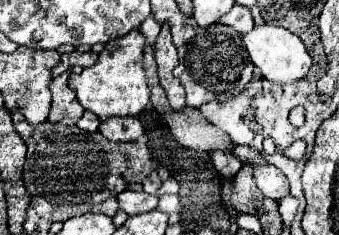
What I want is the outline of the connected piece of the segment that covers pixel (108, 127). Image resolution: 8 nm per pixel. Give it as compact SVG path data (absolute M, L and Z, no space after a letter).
M125 116L125 118L109 118L103 120L99 132L113 142L135 142L143 136L143 126L139 118Z

